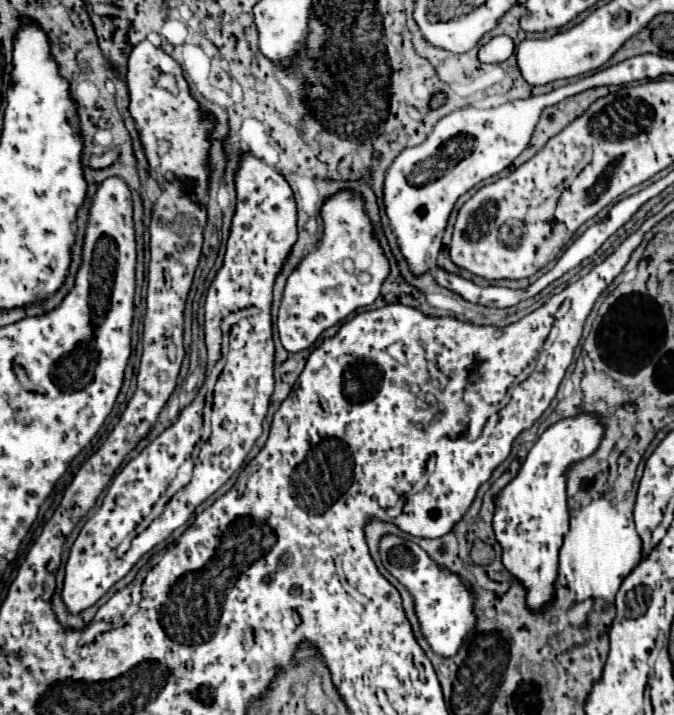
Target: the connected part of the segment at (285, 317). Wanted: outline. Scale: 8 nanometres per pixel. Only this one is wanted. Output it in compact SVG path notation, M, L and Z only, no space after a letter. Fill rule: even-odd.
M339 192L323 204L321 218L325 224L321 244L289 276L279 308L279 338L291 354L311 348L327 328L339 324L357 308L373 304L389 274L389 262L383 258L379 242L371 236L361 198L355 198L351 192Z

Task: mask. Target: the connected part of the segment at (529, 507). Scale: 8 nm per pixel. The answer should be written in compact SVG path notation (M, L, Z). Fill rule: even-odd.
M581 412L555 422L539 436L517 476L501 490L497 498L492 528L497 542L503 546L503 564L525 588L525 602L531 612L543 612L543 608L555 600L559 548L563 544L563 534L569 530L565 474L563 468L559 468L559 462L563 462L559 460L559 454L569 452L571 466L595 454L603 436L605 430L597 412Z

